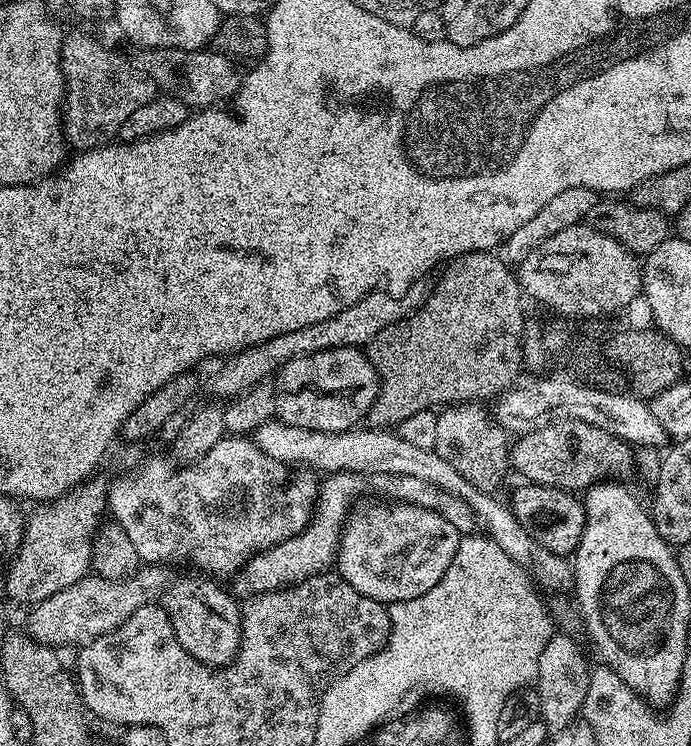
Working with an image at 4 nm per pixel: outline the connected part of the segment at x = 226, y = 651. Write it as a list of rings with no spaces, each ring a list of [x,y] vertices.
[[[188,576],[185,580],[173,579],[163,592],[162,607],[170,618],[172,633],[178,642],[182,642],[184,649],[203,664],[222,668],[235,658],[236,651],[240,649],[242,608],[227,587],[219,588],[215,579],[204,579],[208,580],[199,580],[196,576]]]

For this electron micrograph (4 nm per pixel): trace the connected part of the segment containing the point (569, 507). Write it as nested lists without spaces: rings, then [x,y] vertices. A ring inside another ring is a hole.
[[[520,482],[512,492],[510,507],[527,533],[536,538],[546,550],[567,558],[578,550],[588,525],[588,515],[584,513],[583,499],[577,493],[569,492],[566,488]]]

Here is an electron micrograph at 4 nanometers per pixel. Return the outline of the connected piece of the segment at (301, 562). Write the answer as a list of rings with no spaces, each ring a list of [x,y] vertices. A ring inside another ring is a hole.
[[[358,472],[331,473],[320,485],[320,494],[316,497],[316,511],[312,513],[311,522],[301,532],[294,534],[294,538],[286,538],[266,550],[253,554],[240,567],[240,571],[231,577],[231,591],[237,597],[251,598],[263,592],[276,592],[280,588],[288,587],[289,584],[297,584],[306,578],[316,576],[320,572],[329,571],[337,563],[340,550],[340,536],[344,533],[344,526],[347,524],[349,515],[354,508],[352,503],[355,502],[356,495],[363,490],[364,482],[366,482],[365,477]]]

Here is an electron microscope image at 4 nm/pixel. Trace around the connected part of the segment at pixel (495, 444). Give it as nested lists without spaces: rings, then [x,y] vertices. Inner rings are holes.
[[[480,402],[445,407],[439,413],[435,450],[478,490],[495,493],[504,475],[510,472],[510,436],[496,422],[493,413],[484,408],[487,407]]]

